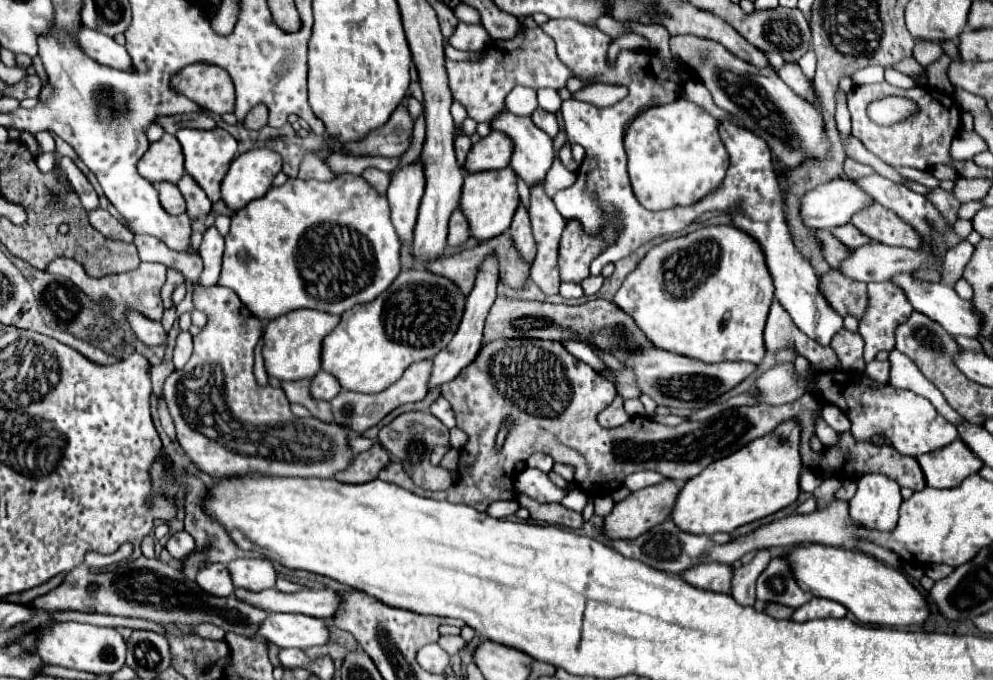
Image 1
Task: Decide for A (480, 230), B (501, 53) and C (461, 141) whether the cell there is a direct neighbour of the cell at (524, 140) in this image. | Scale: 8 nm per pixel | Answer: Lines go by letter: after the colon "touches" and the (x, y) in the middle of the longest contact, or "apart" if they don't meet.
A: touches (513, 169)
B: touches (496, 114)
C: apart

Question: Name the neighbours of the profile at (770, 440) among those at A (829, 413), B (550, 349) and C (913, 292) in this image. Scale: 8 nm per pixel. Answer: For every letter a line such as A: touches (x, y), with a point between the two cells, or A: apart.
A: apart
B: touches (750, 442)
C: apart

